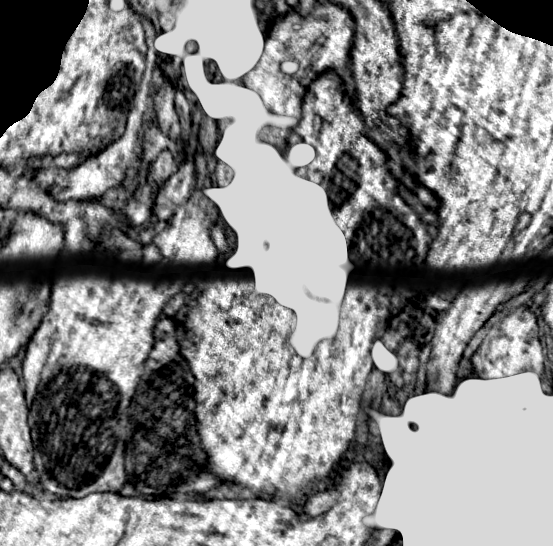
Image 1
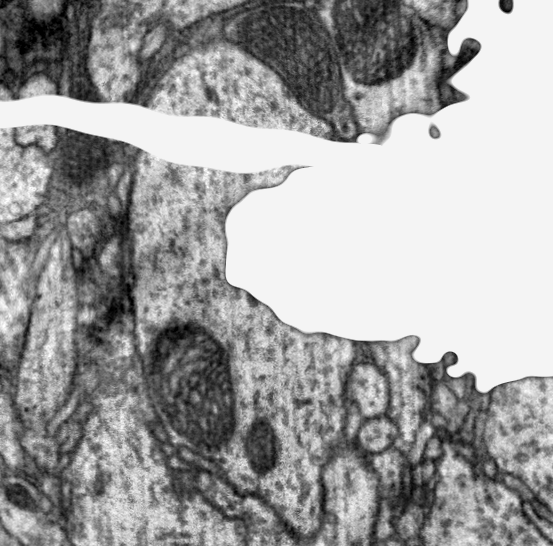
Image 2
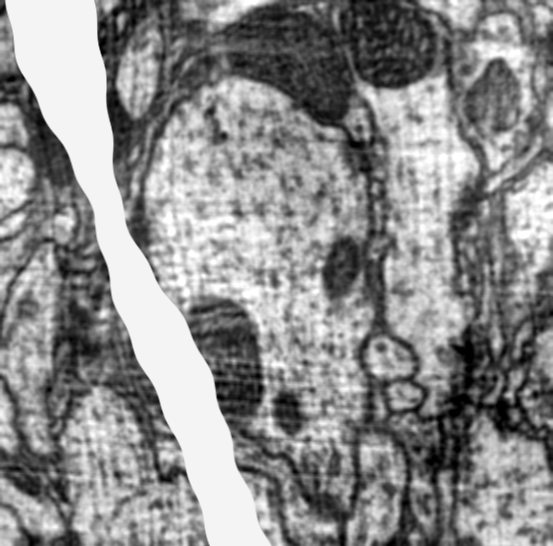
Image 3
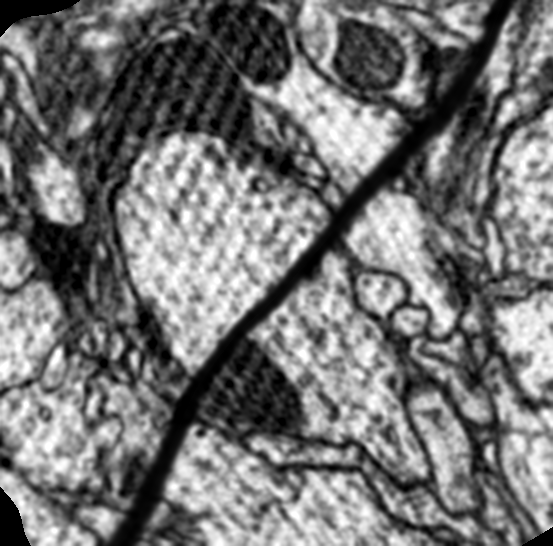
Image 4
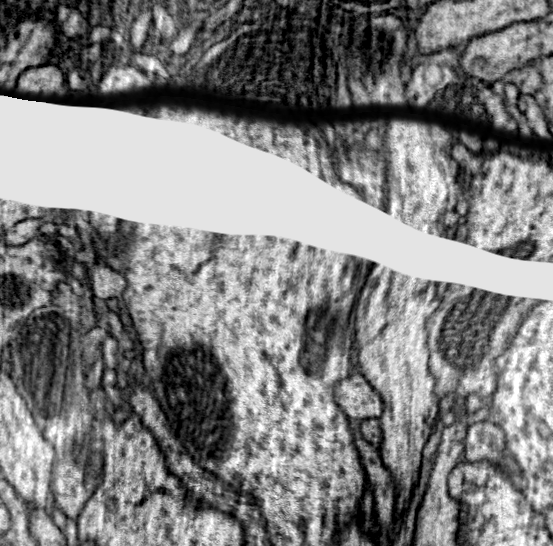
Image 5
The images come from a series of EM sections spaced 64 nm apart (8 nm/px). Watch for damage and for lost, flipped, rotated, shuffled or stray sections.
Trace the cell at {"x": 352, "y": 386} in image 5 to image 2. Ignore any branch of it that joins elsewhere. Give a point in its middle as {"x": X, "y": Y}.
{"x": 367, "y": 385}

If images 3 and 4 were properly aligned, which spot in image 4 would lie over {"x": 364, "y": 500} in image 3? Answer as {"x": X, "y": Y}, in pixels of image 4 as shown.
{"x": 430, "y": 443}

